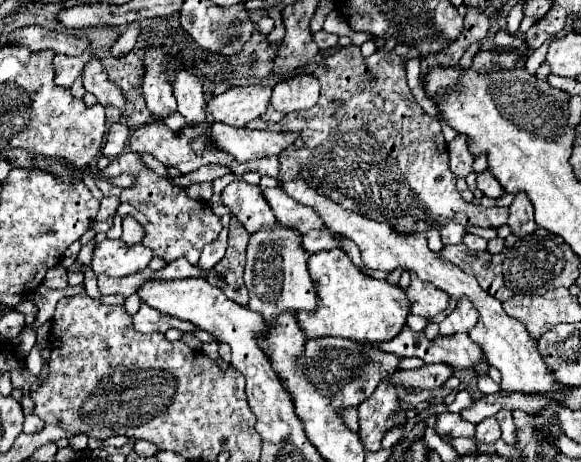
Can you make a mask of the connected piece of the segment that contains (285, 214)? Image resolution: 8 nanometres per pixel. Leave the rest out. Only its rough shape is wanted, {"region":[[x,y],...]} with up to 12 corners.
{"region":[[260,187],[278,223],[302,233],[322,227],[312,207],[278,187]]}

